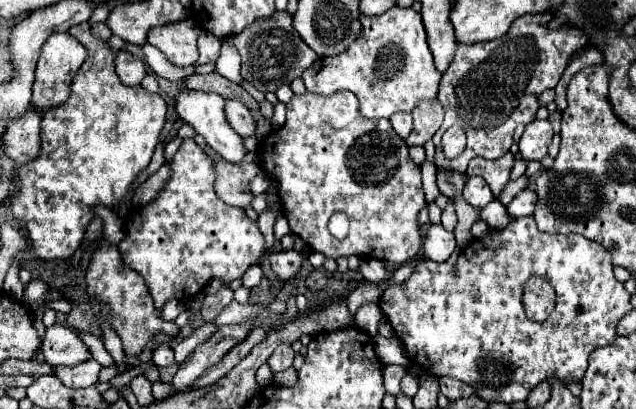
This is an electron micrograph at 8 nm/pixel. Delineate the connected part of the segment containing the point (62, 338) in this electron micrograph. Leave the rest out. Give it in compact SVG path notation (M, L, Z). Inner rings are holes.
M52 325L46 329L42 343L44 359L54 365L80 365L80 361L92 359L92 351L80 339L80 335L66 325Z

